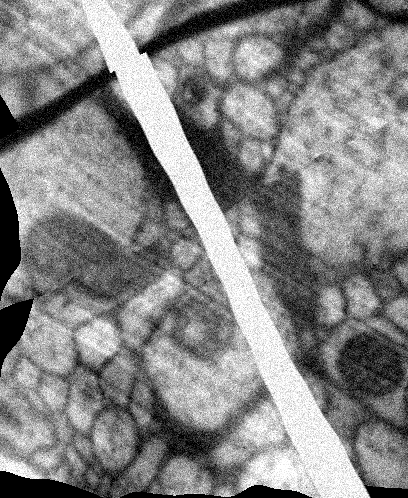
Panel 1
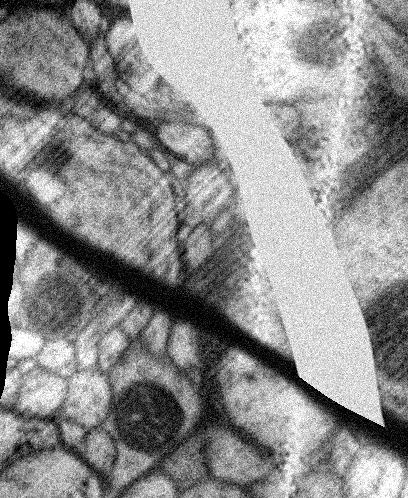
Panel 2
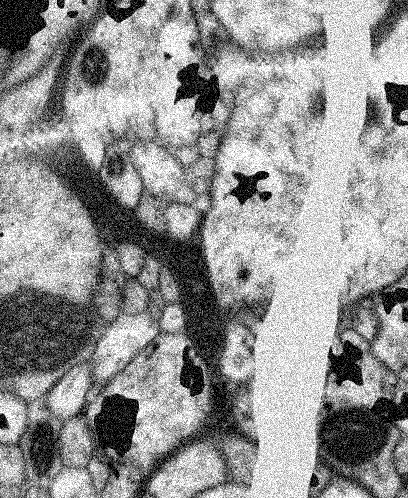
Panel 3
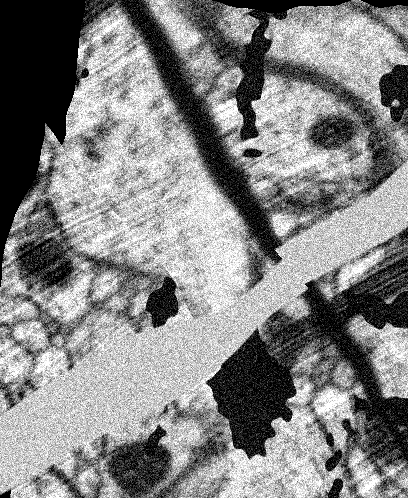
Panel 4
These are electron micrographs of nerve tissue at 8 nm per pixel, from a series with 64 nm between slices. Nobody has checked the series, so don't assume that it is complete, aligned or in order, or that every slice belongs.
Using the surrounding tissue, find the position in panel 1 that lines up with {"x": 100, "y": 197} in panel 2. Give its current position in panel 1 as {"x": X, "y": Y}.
{"x": 360, "y": 115}

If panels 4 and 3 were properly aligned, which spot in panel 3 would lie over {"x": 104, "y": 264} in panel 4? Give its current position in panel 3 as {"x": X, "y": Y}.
{"x": 363, "y": 295}

